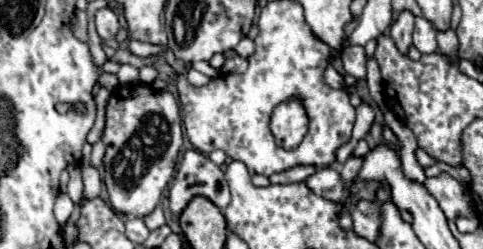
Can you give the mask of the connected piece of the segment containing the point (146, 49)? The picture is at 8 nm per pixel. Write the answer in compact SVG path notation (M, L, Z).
M130 40L130 52L136 56L150 56L150 54L162 54L166 52L168 46L156 46L156 44L146 44L138 40Z

